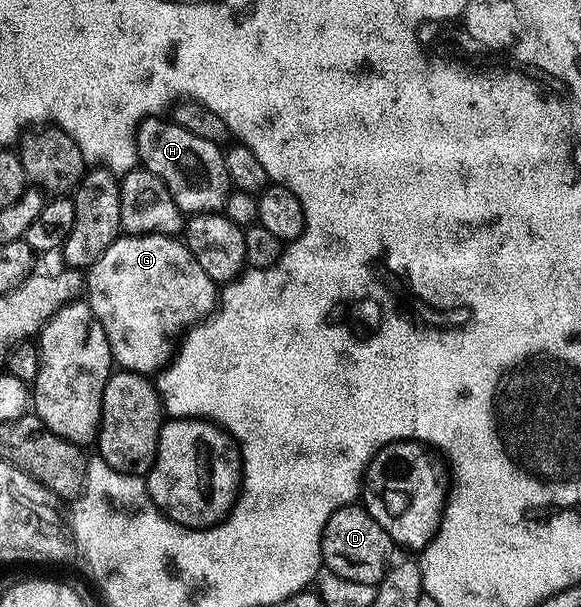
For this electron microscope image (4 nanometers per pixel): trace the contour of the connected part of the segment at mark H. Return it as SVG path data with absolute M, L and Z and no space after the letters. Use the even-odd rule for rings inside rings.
M158 117L145 119L138 126L136 145L138 146L138 157L141 166L147 171L156 173L164 181L168 193L176 201L176 205L184 213L197 213L200 211L221 212L226 206L226 199L232 190L228 169L224 165L224 151L221 146L212 141L204 141L204 137L196 137L196 133L188 133L188 129L177 127L172 121L166 121L162 127L163 120Z

